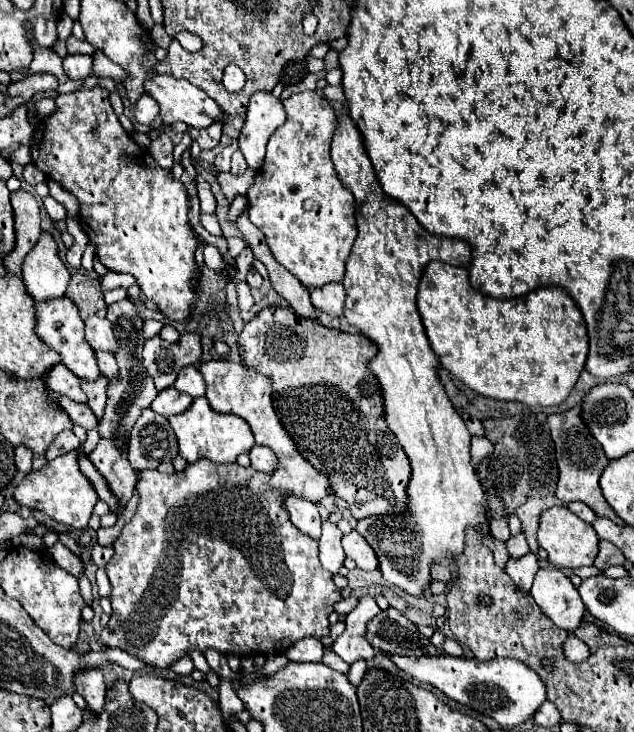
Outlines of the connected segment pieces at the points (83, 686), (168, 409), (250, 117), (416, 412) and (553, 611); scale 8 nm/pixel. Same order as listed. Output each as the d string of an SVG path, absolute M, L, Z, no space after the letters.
M86 669L86 673L78 673L78 677L74 677L74 687L82 697L86 697L90 711L94 713L102 711L106 685L100 669Z
M168 387L158 393L158 397L152 403L152 409L164 417L172 417L178 413L184 413L192 405L192 401L194 399L190 395L178 393L174 387Z
M258 91L252 95L242 133L238 137L238 149L250 169L260 169L268 139L280 125L284 125L284 121L286 113L278 97L268 91Z
M338 117L340 125L332 141L332 163L338 173L338 179L346 189L352 191L356 199L356 225L358 225L358 237L354 241L352 253L346 261L346 275L342 279L342 285L346 289L346 301L344 301L344 317L350 325L358 327L362 335L370 337L380 353L370 361L372 373L378 377L384 393L384 409L386 409L386 423L392 429L392 433L402 443L410 465L412 465L412 479L408 485L408 497L410 497L410 519L394 521L394 519L378 519L368 517L360 519L356 525L356 531L372 545L380 559L380 569L384 579L390 585L396 585L404 589L410 595L420 595L428 591L430 583L430 565L438 559L458 555L464 547L464 529L474 525L482 527L486 531L486 525L490 521L490 509L484 501L480 481L470 464L470 433L450 403L444 385L438 377L438 357L434 357L434 351L430 349L428 337L424 333L424 325L420 319L420 313L416 309L416 291L418 283L424 273L424 265L428 265L434 259L448 261L451 265L468 267L472 261L472 249L466 241L460 239L448 239L428 233L416 217L404 207L392 201L380 187L372 163L364 151L362 137L352 123L350 117Z
M558 567L538 569L530 595L534 597L542 613L560 629L570 633L580 625L586 607L582 605L578 589L570 581L570 577L564 575L562 569Z

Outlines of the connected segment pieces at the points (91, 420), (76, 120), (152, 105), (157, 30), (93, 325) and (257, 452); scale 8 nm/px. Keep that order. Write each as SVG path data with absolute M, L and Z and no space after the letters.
M48 389L48 393L50 393L50 396L53 399L58 399L60 405L66 409L66 413L70 415L70 419L72 419L76 425L84 427L86 431L90 431L90 429L94 429L94 427L98 425L98 421L96 421L96 417L92 415L92 411L90 411L88 405L84 405L84 403L76 403L76 401L70 401L68 397L50 391L50 389Z
M92 87L92 89L78 89L74 93L62 93L62 95L56 95L56 111L44 119L44 127L36 127L34 131L34 137L32 137L32 163L46 175L50 177L52 181L60 183L64 189L68 189L72 195L76 195L76 199L80 201L82 205L82 211L80 211L80 225L82 229L88 233L88 239L96 245L96 257L102 261L102 265L110 271L118 271L118 273L130 273L138 279L138 285L140 289L144 291L144 295L154 301L160 311L164 315L168 315L170 319L174 321L184 321L188 319L188 313L190 313L190 305L196 301L196 293L192 291L192 277L196 273L196 267L194 267L194 251L198 249L200 243L204 243L200 239L200 235L190 227L188 223L188 213L190 213L190 195L188 195L188 189L184 187L182 181L174 179L172 177L172 171L170 169L164 169L160 167L158 163L154 163L154 159L148 155L148 149L138 145L126 131L124 127L120 125L112 105L110 105L110 91L104 89L104 87Z
M142 95L136 103L134 103L134 115L136 115L136 121L142 123L142 125L150 125L156 115L158 115L158 103L150 97L150 95Z
M154 25L154 27L150 29L150 37L154 39L154 43L156 43L158 47L168 47L168 45L170 45L170 37L166 35L166 31L164 31L162 25Z
M88 317L86 319L86 341L94 349L102 349L102 351L110 351L110 353L114 353L114 349L118 349L118 341L114 337L114 331L112 331L112 325L108 319Z
M262 445L252 447L250 461L252 461L252 467L256 471L262 471L262 473L272 473L274 467L278 465L278 459L276 459L274 451L268 449L268 447L262 447Z

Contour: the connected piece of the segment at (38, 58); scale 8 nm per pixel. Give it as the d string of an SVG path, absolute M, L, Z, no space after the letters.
M32 41L32 46L34 47L34 59L30 63L30 73L50 73L60 83L64 83L68 77L62 69L62 59L52 49L40 47L36 41Z

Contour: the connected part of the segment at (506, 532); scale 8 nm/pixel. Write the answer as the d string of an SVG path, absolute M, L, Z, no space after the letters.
M494 519L490 521L490 529L492 529L492 535L500 541L506 541L510 537L510 529L508 529L508 521L506 519Z

